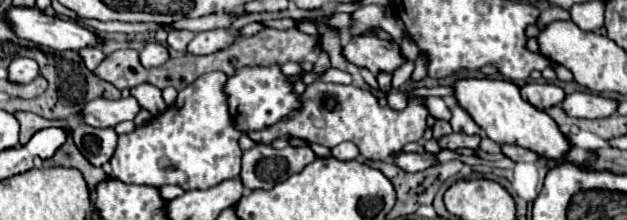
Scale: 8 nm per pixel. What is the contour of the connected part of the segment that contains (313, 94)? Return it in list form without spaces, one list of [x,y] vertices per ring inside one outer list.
[[[315,80],[299,96],[299,102],[301,102],[299,108],[291,110],[291,114],[287,114],[273,126],[253,132],[251,138],[261,144],[263,142],[269,144],[275,138],[289,134],[295,138],[303,138],[303,140],[327,146],[327,148],[333,148],[345,140],[351,140],[357,144],[361,156],[369,160],[389,160],[389,156],[403,150],[405,144],[421,140],[427,128],[425,120],[429,110],[421,96],[411,98],[403,110],[393,110],[391,106],[381,108],[377,98],[369,90],[363,90],[357,86],[345,86],[345,84],[325,84]]]

